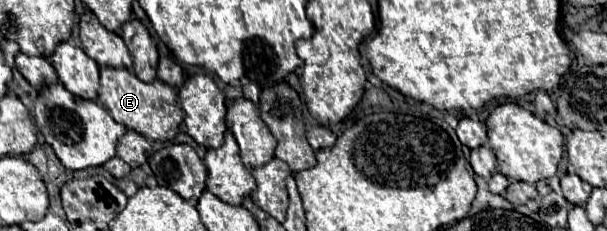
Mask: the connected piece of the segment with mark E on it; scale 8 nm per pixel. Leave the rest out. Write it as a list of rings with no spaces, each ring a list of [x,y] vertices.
[[[100,67],[98,103],[108,109],[114,121],[126,125],[132,131],[138,131],[152,141],[172,141],[180,131],[180,121],[184,119],[180,117],[184,111],[174,87],[162,83],[160,79],[144,83],[128,69]]]

